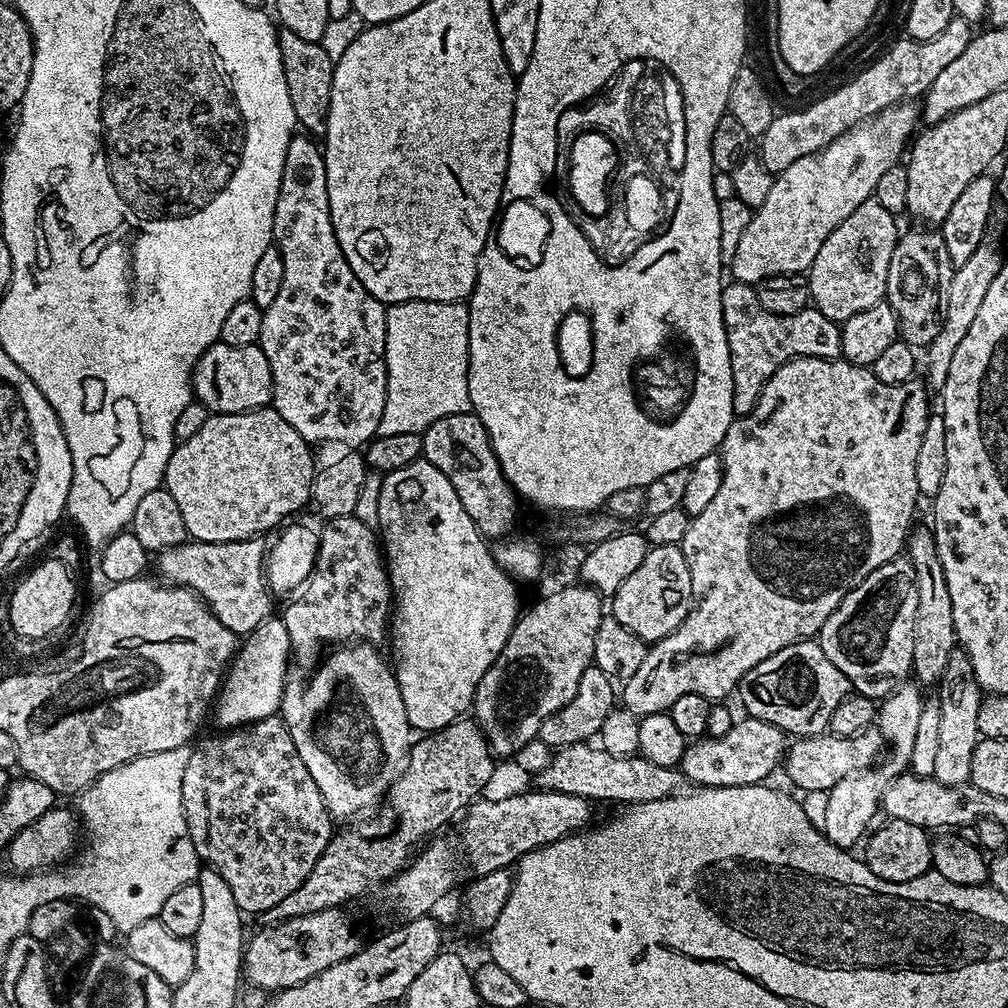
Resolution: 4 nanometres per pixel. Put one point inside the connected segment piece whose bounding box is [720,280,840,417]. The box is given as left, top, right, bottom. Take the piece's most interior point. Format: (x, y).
(760, 342)

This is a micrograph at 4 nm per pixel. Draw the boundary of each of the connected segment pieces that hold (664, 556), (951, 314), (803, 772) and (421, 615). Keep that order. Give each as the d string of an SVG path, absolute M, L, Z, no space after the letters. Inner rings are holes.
M679 544L649 547L638 570L630 574L610 597L610 615L622 622L626 630L638 634L638 638L646 642L655 642L669 636L691 609L690 566L686 566L686 558Z
M989 230L982 238L982 242L978 242L978 250L970 254L970 259L955 265L950 278L950 291L946 297L946 318L942 322L942 330L938 330L938 338L934 338L934 342L926 349L928 355L926 380L933 389L934 387L936 390L943 389L946 374L950 374L950 358L954 358L954 350L958 350L962 338L966 338L966 333L970 331L970 326L979 308L982 307L983 300L986 299L986 290L990 290L990 282L994 282L994 274L998 274L998 270L1002 270L1005 263L1006 256L1000 249L1000 236L996 230Z
M873 726L856 736L801 736L787 745L782 761L782 772L788 775L792 784L804 792L826 794L837 784L855 772L871 768L881 759L886 741L879 727ZM881 751L881 752L880 752Z
M416 459L409 465L402 466L401 469L396 469L383 477L381 496L378 498L378 518L380 519L378 532L382 537L382 552L386 557L388 578L391 584L391 599L394 601L390 617L390 642L392 640L392 652L396 655L394 671L402 694L402 706L406 706L408 727L415 731L417 728L420 734L441 732L455 720L461 719L471 709L472 701L476 699L476 687L482 674L486 674L490 670L490 666L498 658L502 646L506 646L512 633L512 627L516 625L522 612L520 600L516 597L518 584L496 563L496 557L489 541L478 531L470 514L466 514L466 510L458 498L458 493L454 491L454 486L450 486L450 478L446 478L446 474L442 474L442 470L438 470L438 466L434 466L429 460Z

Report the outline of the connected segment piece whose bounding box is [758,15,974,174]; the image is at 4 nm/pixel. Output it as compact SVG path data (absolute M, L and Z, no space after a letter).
M955 15L950 26L946 26L946 30L938 34L938 38L901 38L885 56L878 57L869 68L862 69L853 80L846 81L829 96L814 101L809 108L776 114L766 132L758 139L758 158L768 172L779 174L786 170L786 166L790 166L790 162L798 162L798 158L806 158L806 154L822 150L830 142L834 142L834 138L846 134L846 130L850 130L855 124L861 124L874 114L909 98L923 97L934 78L938 78L938 74L942 74L942 70L946 70L946 66L950 66L954 58L960 57L966 46L970 46L973 35L973 25Z

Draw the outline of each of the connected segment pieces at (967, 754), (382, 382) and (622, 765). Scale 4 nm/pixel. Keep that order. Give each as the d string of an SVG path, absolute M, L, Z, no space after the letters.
M959 646L950 654L950 662L946 662L946 670L938 685L938 695L941 700L939 741L931 777L946 786L966 784L970 781L970 762L974 758L974 746L978 746L982 738L978 730L978 706L982 699L982 689L974 678L974 666L970 666L967 652Z
M294 134L290 138L290 146L286 146L286 162L282 166L282 182L278 190L278 202L274 206L274 226L272 227L272 238L275 247L279 248L282 265L283 277L279 287L278 296L266 309L263 309L261 318L261 332L259 346L266 354L266 362L270 362L270 374L272 375L272 402L271 407L275 408L303 440L308 441L309 445L316 444L348 444L349 449L356 450L361 446L367 445L380 431L382 414L386 406L386 390L388 389L388 371L386 370L386 318L388 317L385 305L375 300L358 282L354 270L350 270L350 262L342 254L342 246L334 234L334 226L330 218L330 198L326 190L326 162L321 145L313 137L307 134Z
M585 742L555 749L549 764L535 774L535 787L546 792L574 794L593 802L609 800L619 806L654 802L658 798L677 795L685 787L684 773L679 767L654 766L654 762L639 754L615 756L605 748L592 746Z

